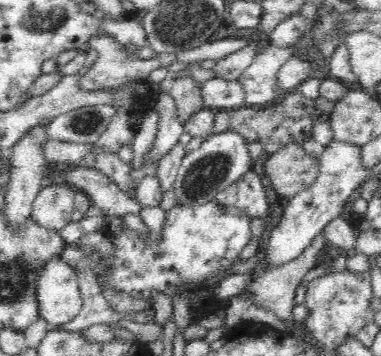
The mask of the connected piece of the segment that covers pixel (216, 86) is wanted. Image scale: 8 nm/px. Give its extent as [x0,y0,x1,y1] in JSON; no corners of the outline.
[200,78,245,112]

